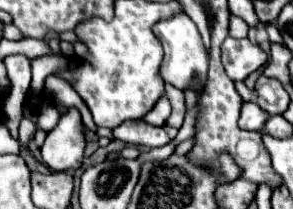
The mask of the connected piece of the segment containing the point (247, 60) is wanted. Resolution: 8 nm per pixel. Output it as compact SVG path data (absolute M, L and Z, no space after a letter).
M226 37L222 43L222 63L228 77L234 81L246 79L252 71L262 67L266 59L266 53L258 45L252 45L248 39Z

